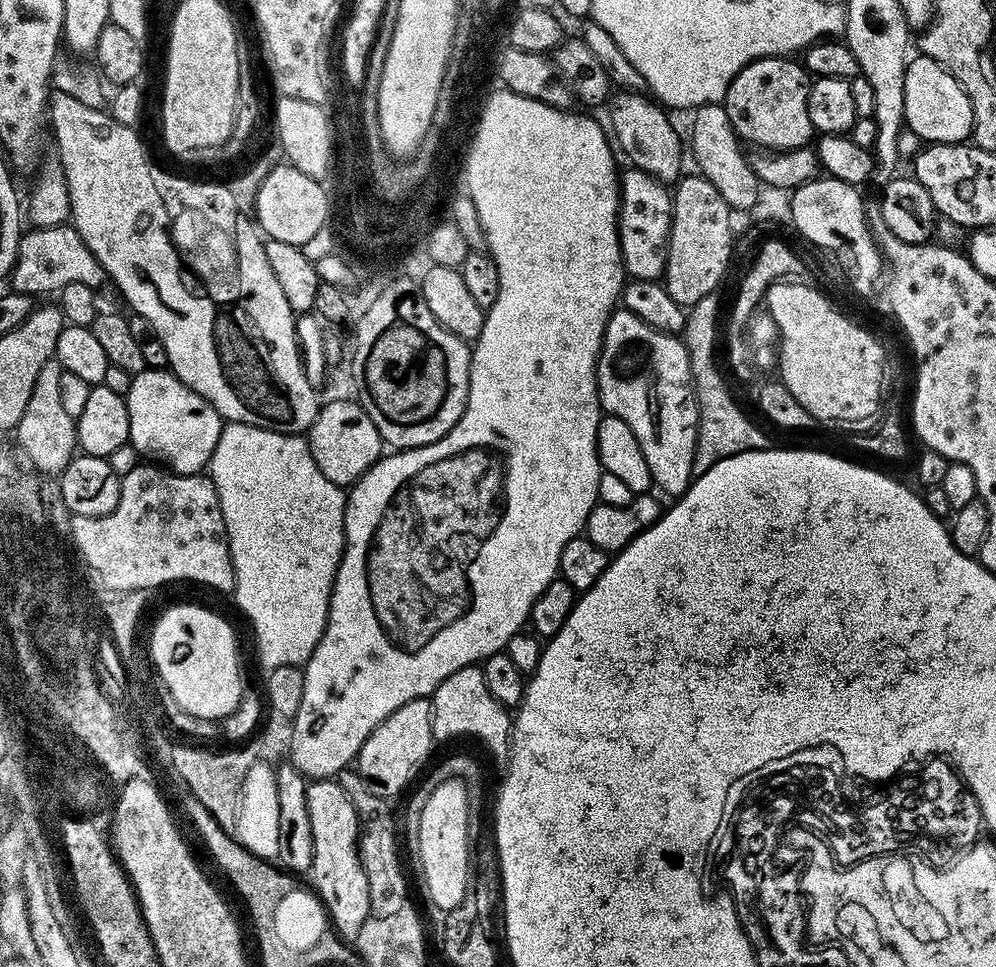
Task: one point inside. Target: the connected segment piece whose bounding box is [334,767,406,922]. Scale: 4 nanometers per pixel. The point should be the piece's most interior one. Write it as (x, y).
(379, 859)

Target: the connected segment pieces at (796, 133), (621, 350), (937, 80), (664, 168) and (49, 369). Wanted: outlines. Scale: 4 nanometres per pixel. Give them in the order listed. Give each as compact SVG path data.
M764 56L747 64L730 82L730 90L726 90L722 105L729 115L730 122L737 136L745 145L756 144L757 149L771 150L773 153L789 152L795 148L811 145L814 140L814 129L810 122L810 110L806 110L806 102L810 94L813 77L799 59L787 56Z
M613 312L604 331L600 355L596 357L596 389L601 409L609 416L622 418L622 422L630 426L634 438L638 438L638 446L642 446L642 455L646 457L646 466L650 466L653 485L671 498L683 496L694 480L692 463L696 449L696 427L700 421L692 386L692 367L683 339L654 330L654 326L642 322L642 318L633 312Z
M923 54L909 59L904 83L904 123L928 144L963 144L972 136L972 107L966 90L937 60Z
M627 90L617 91L611 97L611 104L612 109L608 112L608 120L612 123L610 132L614 137L615 147L619 151L621 148L628 155L627 163L631 167L641 168L665 186L675 185L685 171L686 144L683 139L680 141L671 118L667 116L669 113L647 95Z
M55 358L44 363L42 370L38 370L38 382L34 382L34 394L30 394L30 402L26 402L26 410L14 429L14 437L16 436L17 442L20 443L25 458L40 474L63 472L64 467L78 452L76 422L73 413L68 413L68 408L64 405L60 376L62 377L62 369Z

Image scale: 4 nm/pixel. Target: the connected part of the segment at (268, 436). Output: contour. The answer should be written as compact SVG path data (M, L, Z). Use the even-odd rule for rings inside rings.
M231 422L225 423L221 427L218 446L214 446L214 454L210 461L210 475L218 490L218 498L228 531L228 549L232 555L232 565L236 571L234 597L236 596L237 602L240 603L245 618L252 623L252 632L256 635L256 648L260 651L260 660L265 664L265 669L268 670L280 666L303 666L314 654L314 650L324 633L324 627L328 621L328 599L332 593L332 583L340 565L340 558L344 554L345 489L339 484L330 482L330 478L326 478L326 474L322 474L322 470L318 470L318 462L314 462L308 449L307 439L303 435L287 436L281 432L266 430L258 426Z

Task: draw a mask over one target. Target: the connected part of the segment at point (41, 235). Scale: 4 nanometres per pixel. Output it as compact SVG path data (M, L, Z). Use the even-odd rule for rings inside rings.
M67 223L53 228L33 227L25 231L20 240L17 262L10 275L10 288L13 292L26 292L33 298L39 298L43 292L59 294L70 282L82 282L100 286L105 283L104 267L94 258L90 246L76 233L75 227Z

